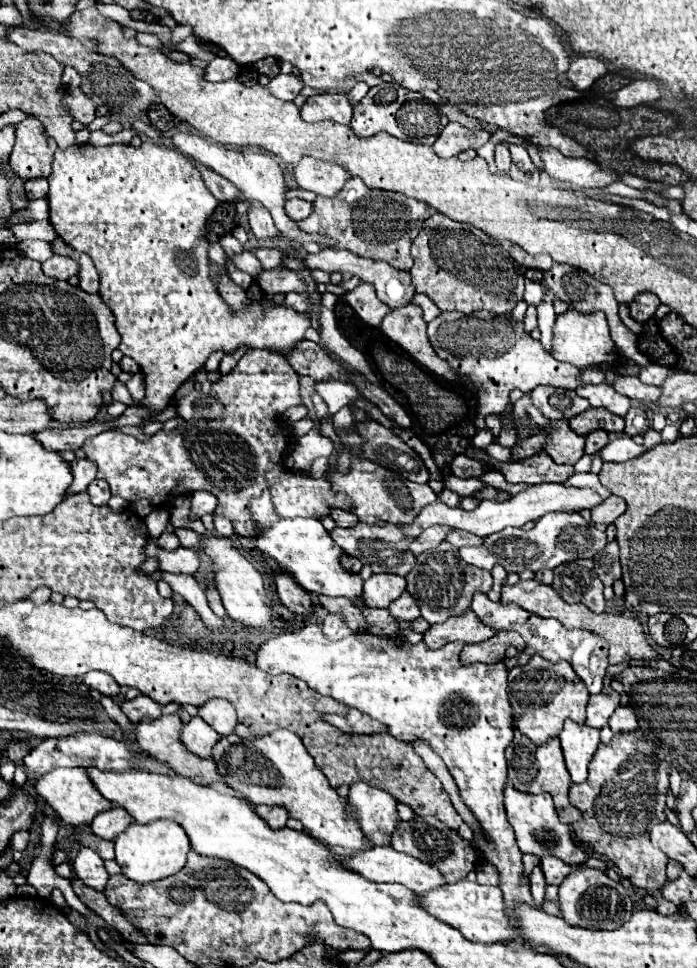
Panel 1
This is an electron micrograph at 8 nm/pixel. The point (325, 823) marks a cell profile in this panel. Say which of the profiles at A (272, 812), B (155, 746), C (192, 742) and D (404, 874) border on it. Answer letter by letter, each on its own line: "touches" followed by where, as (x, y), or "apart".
A: touches (275, 805)
B: touches (217, 768)
C: touches (215, 746)
D: touches (357, 852)

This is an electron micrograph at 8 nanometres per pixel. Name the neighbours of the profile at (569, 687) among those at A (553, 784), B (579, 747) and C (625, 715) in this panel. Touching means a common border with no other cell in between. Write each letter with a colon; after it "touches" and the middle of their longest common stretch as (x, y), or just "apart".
A: touches (531, 739)
B: touches (573, 721)
C: apart

